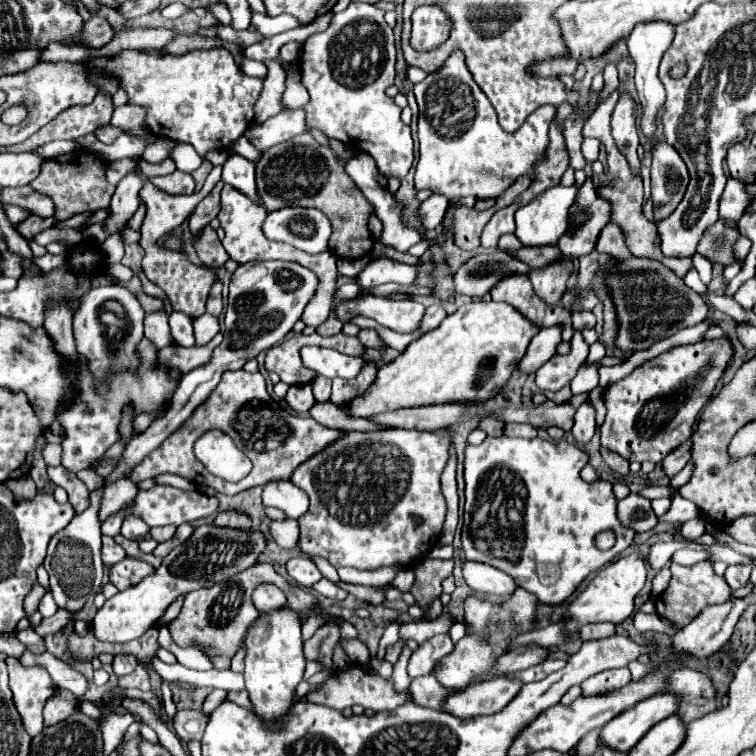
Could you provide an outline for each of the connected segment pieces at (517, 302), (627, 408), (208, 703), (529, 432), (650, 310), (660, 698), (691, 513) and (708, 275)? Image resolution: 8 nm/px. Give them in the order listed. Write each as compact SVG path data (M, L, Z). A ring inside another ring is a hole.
M512 275L502 279L492 287L494 301L506 301L516 307L522 315L526 315L532 323L540 327L551 327L558 323L563 326L562 341L569 341L576 332L572 328L571 316L564 307L548 307L534 291L528 275Z
M718 337L710 341L700 341L694 345L678 345L672 347L666 353L660 353L658 357L642 363L634 369L634 373L614 385L610 385L604 391L606 401L606 419L602 425L602 447L618 453L620 457L628 461L662 461L672 449L676 449L682 441L686 441L692 435L692 425L702 411L702 407L710 401L716 383L724 375L730 359L732 359L734 347L730 337Z
M213 689L212 693L206 697L202 709L204 709L206 713L210 713L210 711L212 711L214 707L218 707L224 699L226 699L226 691L224 691L224 689Z
M506 423L504 433L510 437L524 437L524 439L536 437L536 429L528 423Z
M610 223L600 233L598 251L608 253L616 263L610 265L610 273L618 275L620 271L640 273L632 275L632 279L604 279L610 291L610 299L616 305L618 315L618 335L614 339L616 347L624 353L634 353L642 349L650 349L656 341L672 337L676 331L684 327L692 327L706 319L708 305L700 293L694 293L682 277L678 277L672 269L664 267L660 261L654 259L640 259L634 257L626 243L624 243L624 231L616 227L616 223Z
M670 691L658 693L652 699L644 699L636 703L636 707L624 711L624 715L612 719L612 723L606 723L602 727L600 741L612 749L630 751L638 743L638 739L656 723L674 715L680 707L680 701L682 697Z
M677 492L671 499L670 510L664 515L664 517L659 517L659 522L678 521L684 523L690 519L699 517L699 515L700 511L696 505L681 497Z
M696 253L692 256L693 266L697 270L701 281L708 285L712 280L712 264L702 255Z

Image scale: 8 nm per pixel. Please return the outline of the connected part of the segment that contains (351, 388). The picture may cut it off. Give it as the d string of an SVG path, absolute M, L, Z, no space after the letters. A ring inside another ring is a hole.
M368 363L360 375L352 381L342 381L342 379L334 379L332 381L332 395L330 395L330 403L346 409L350 405L352 399L356 399L358 395L364 395L372 383L376 381L376 367L372 363Z

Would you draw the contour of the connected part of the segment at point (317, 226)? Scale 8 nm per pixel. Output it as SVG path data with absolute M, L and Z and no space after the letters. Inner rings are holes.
M284 207L272 211L262 223L262 231L268 239L288 243L310 255L328 251L330 225L328 217L318 209Z

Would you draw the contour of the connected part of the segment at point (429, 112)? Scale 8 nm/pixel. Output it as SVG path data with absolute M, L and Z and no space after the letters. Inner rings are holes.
M454 51L442 67L414 85L420 107L418 139L420 159L416 165L416 189L432 189L450 199L500 197L520 175L532 175L532 167L548 147L548 127L556 113L544 105L514 135L504 133L488 97L474 83L464 65L462 51Z

